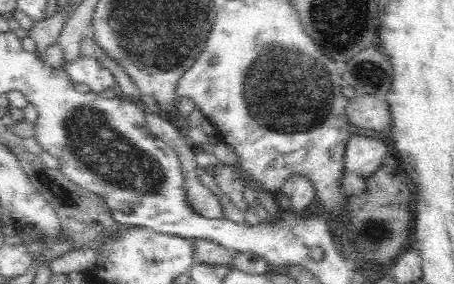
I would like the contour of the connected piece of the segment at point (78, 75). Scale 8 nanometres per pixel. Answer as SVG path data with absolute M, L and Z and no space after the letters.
M77 58L73 64L64 68L71 82L83 82L95 93L102 93L109 88L115 89L115 77L93 58Z

